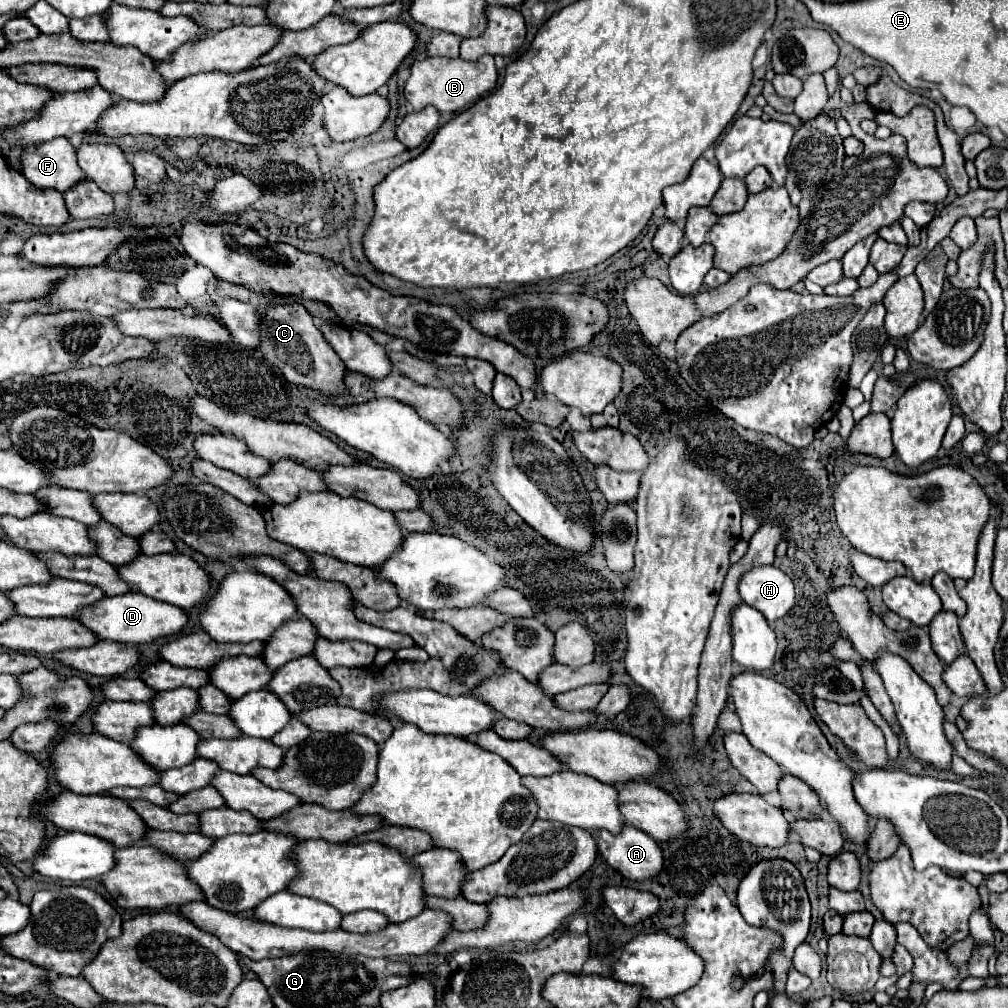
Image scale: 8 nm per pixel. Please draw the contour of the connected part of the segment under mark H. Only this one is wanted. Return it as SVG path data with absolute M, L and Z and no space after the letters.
M754 565L738 583L744 603L758 609L768 623L782 619L794 607L794 583L774 565Z

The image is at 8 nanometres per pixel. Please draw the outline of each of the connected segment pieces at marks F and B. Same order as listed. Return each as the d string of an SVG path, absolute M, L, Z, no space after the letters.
M66 137L44 141L36 147L24 147L20 155L22 175L36 187L66 191L86 175L76 163L76 151Z
M482 55L472 63L448 57L424 57L416 61L410 71L410 79L404 85L404 97L414 105L416 111L434 105L440 113L458 113L476 103L484 93L490 93L498 81L492 55Z

